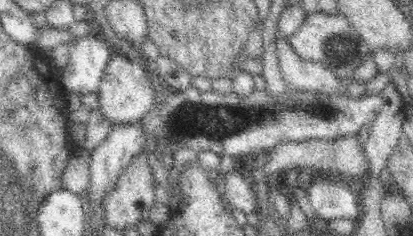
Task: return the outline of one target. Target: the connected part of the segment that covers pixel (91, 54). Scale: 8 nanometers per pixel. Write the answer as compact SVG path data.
M95 36L75 41L67 65L60 70L61 86L65 92L81 96L96 92L110 54L108 45Z

